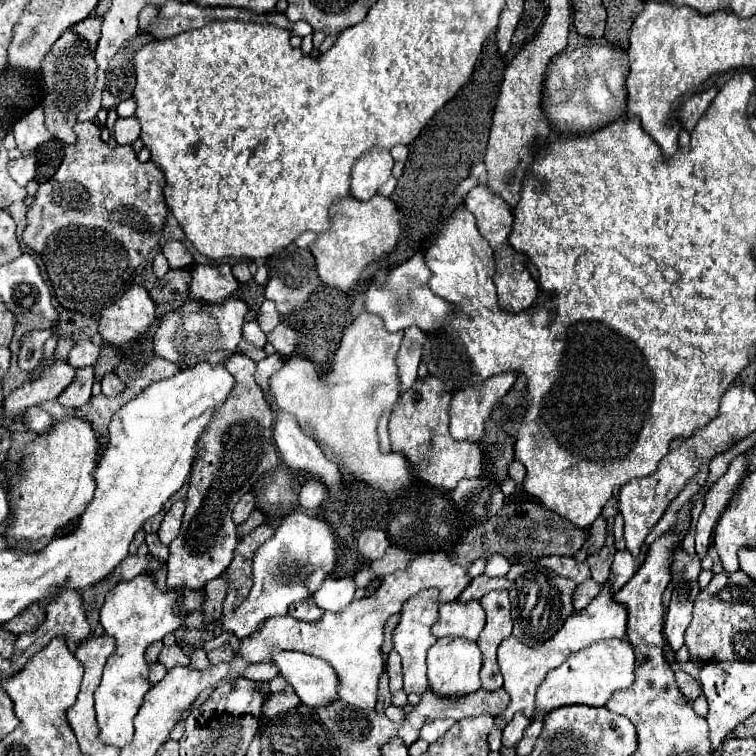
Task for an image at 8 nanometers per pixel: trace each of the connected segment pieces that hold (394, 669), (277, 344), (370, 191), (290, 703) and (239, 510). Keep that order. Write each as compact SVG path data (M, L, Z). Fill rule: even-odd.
M392 651L388 655L388 661L386 661L386 671L390 675L390 691L396 693L402 689L402 667L400 667L400 655L396 651Z
M280 323L280 325L278 325L274 331L270 331L266 337L268 337L268 341L274 345L274 349L276 349L278 355L282 355L282 357L292 355L294 343L296 343L296 333L294 333L294 329L292 329L290 325Z
M372 149L362 159L356 161L352 169L352 197L368 201L376 195L378 187L392 175L394 159L384 149Z
M286 685L284 691L280 691L280 693L276 693L276 695L270 695L270 697L266 699L266 703L264 703L264 707L262 707L262 713L264 713L264 717L268 719L268 717L274 717L274 715L278 715L278 713L284 713L284 711L296 707L298 701L300 701L300 699L298 699L296 691L294 691L290 685Z
M252 493L242 495L242 499L236 503L234 513L232 513L234 523L236 523L236 525L240 525L240 523L242 523L242 521L252 513L252 509L254 509L254 495L252 495Z

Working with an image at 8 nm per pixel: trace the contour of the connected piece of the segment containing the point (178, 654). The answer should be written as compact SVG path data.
M174 643L174 645L162 649L158 661L162 661L162 665L166 665L166 669L172 669L176 665L188 665L190 663L190 657L184 655L184 651L180 649L178 643Z

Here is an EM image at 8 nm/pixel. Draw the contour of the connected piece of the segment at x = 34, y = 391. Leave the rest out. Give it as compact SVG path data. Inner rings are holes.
M54 361L46 365L42 375L18 387L4 399L4 419L8 421L22 419L28 407L40 405L48 399L56 399L70 385L74 373L76 369L70 367L66 361Z

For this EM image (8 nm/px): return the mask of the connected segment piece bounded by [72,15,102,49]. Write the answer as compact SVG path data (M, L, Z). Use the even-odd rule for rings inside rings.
M96 15L96 17L86 17L84 21L80 21L78 25L74 25L72 29L94 49L98 39L100 39L100 25L102 25L102 17Z

